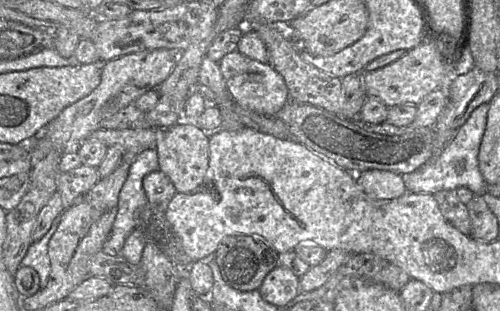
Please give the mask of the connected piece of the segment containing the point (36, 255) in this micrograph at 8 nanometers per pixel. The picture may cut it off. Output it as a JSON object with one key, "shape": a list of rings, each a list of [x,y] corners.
{"shape":[[[59,214],[52,222],[48,232],[37,242],[33,242],[28,248],[21,265],[32,267],[40,277],[40,288],[43,289],[49,280],[51,271],[51,261],[48,255],[48,243],[56,231],[62,214]]]}

